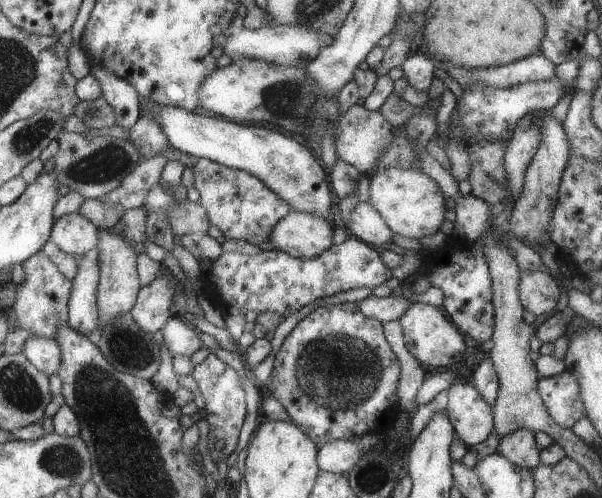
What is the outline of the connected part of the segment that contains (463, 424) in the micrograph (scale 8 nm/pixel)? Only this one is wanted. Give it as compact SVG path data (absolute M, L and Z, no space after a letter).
M459 380L449 387L447 418L469 448L484 442L494 430L493 408L472 382Z

